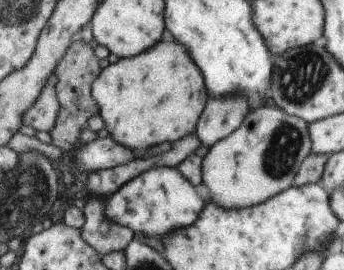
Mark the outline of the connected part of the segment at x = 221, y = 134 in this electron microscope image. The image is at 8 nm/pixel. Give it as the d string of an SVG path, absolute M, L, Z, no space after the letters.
M243 95L209 99L195 131L201 145L211 148L225 140L242 125L249 112L249 101Z

